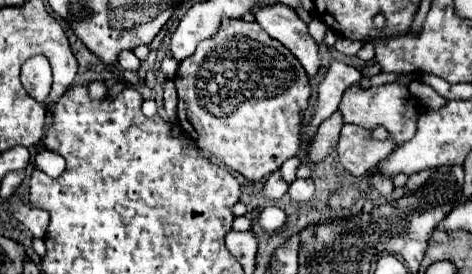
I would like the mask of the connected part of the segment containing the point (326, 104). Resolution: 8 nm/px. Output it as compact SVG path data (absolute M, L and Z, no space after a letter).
M336 60L332 62L326 78L322 80L322 84L318 88L318 106L316 106L316 112L314 112L312 120L310 120L310 124L304 126L306 140L310 140L314 136L314 132L318 130L318 126L328 116L332 116L338 110L338 104L342 100L344 90L350 84L356 84L360 78L362 78L362 74L356 68L346 66L342 62L336 62Z

